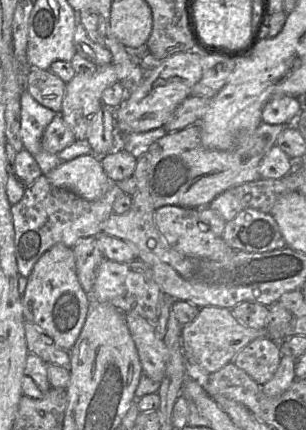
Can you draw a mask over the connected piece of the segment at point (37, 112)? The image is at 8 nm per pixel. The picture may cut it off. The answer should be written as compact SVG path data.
M27 89L21 95L20 137L23 149L36 160L42 175L47 174L62 162L57 154L46 152L41 146L45 128L60 114L37 102Z

